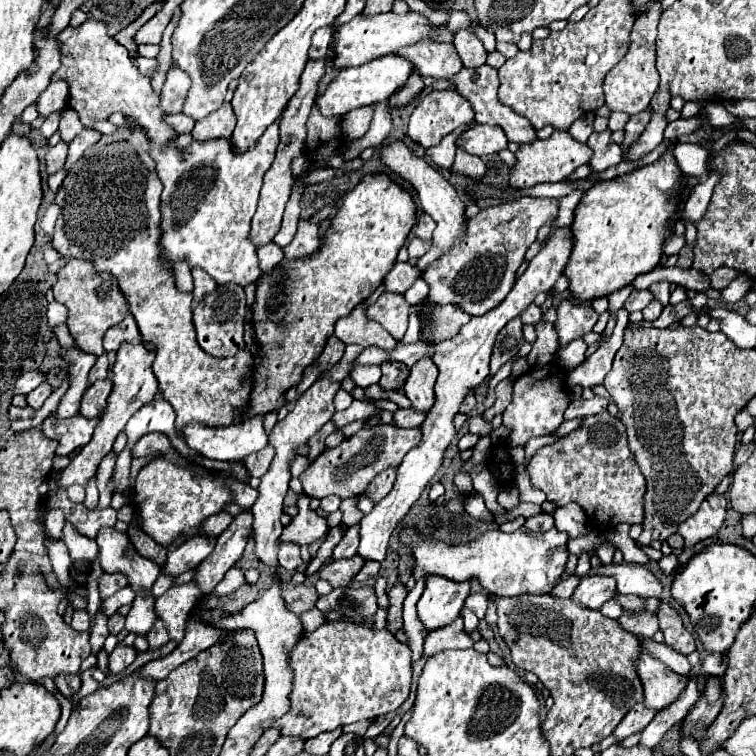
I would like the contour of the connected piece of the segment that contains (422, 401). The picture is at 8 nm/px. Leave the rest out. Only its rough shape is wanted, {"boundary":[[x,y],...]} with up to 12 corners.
{"boundary":[[430,356],[410,368],[404,394],[414,410],[434,404],[438,368]]}

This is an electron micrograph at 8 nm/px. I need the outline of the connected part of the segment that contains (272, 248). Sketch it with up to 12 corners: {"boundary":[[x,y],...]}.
{"boundary":[[274,242],[258,248],[262,272],[282,262],[284,252]]}

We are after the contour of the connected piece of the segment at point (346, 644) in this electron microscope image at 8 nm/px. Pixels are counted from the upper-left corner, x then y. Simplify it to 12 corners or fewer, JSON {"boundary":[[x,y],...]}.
{"boundary":[[326,622],[288,652],[290,710],[316,734],[398,710],[410,648],[366,622]]}

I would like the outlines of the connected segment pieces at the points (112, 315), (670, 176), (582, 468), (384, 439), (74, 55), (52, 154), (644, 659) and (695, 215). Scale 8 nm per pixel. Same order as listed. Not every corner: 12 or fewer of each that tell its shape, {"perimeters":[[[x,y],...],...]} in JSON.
{"perimeters":[[[88,260],[58,270],[76,346],[100,356],[130,310],[116,278]],[[658,162],[598,182],[570,226],[588,302],[658,266],[682,178]],[[608,412],[540,448],[530,484],[598,530],[644,520],[646,480]],[[374,424],[302,474],[310,498],[362,496],[418,446],[418,428]],[[88,18],[56,36],[68,104],[84,126],[128,114],[174,142],[160,96]],[[58,142],[46,154],[46,172],[62,168],[68,152],[66,142]],[[644,644],[636,658],[644,704],[662,710],[688,678],[654,658]],[[712,170],[706,182],[692,190],[686,202],[686,220],[698,222],[704,216],[712,188],[720,178]]]}

